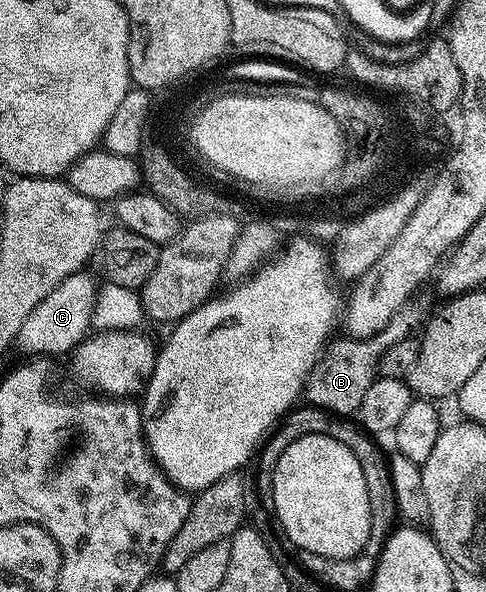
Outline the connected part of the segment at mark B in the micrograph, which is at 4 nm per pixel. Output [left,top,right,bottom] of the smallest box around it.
[306,298,429,418]

